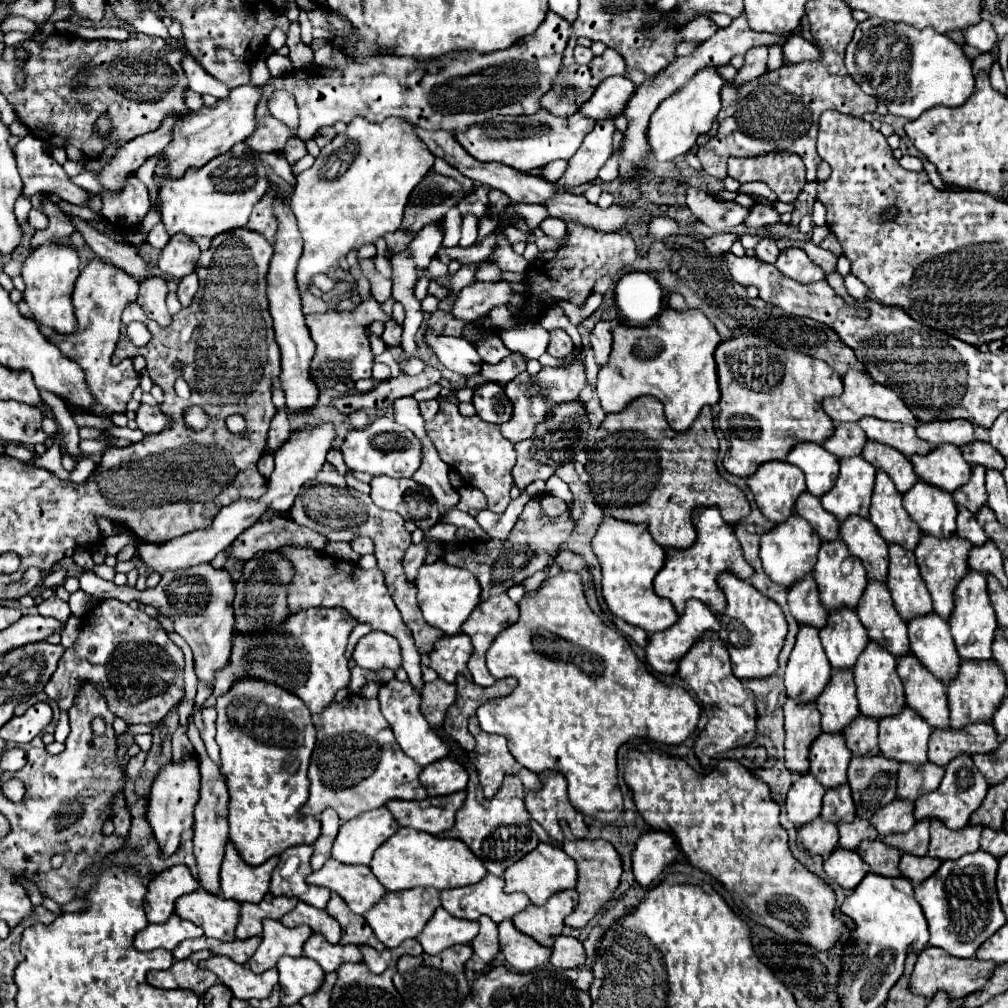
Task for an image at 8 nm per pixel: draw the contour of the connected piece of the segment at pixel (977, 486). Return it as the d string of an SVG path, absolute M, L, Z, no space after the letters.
M972 468L972 476L968 484L958 488L958 492L952 492L954 502L966 506L970 512L978 512L980 506L986 502L986 488L984 488L984 468Z

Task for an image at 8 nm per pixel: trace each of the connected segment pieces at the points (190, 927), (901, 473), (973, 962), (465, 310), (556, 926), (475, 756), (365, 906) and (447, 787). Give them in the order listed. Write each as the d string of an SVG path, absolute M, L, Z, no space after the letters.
M172 914L164 924L148 924L148 928L140 930L134 938L134 948L138 950L156 950L164 948L172 952L180 942L188 938L202 938L204 932L196 924L182 920L178 914Z
M868 440L866 448L862 450L862 456L874 468L886 472L896 484L898 492L906 492L918 480L918 476L914 476L910 460L904 458L900 452L894 452L894 448L884 448L884 444Z
M926 946L916 960L914 972L910 976L910 988L916 994L922 994L926 998L932 998L938 990L946 990L952 998L966 998L968 994L976 992L978 988L982 988L986 984L986 980L992 976L996 964L992 960L984 962L978 958L956 958L946 954L940 948L934 946Z
M474 282L456 296L452 314L464 320L478 320L488 316L488 312L496 306L504 306L510 302L514 290L510 282Z
M564 890L554 894L544 906L526 906L518 916L512 918L514 926L534 938L542 946L552 946L554 938L562 934L564 928L564 918L574 912L578 904L578 894L576 890Z
M480 732L480 740L476 742L474 752L470 752L470 760L480 772L480 786L486 798L492 798L498 792L508 768L516 776L522 774L522 766L514 764L514 758L510 758L504 736Z
M330 858L318 872L312 872L306 882L340 894L356 914L366 914L386 894L386 888L368 866L350 866L334 858Z
M446 756L422 768L420 782L428 790L428 796L446 796L466 788L468 772L460 762Z

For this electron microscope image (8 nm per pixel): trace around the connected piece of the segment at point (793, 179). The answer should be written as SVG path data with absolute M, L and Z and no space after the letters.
M768 152L754 158L730 158L728 174L738 182L762 180L780 202L792 204L806 184L806 168L798 154Z

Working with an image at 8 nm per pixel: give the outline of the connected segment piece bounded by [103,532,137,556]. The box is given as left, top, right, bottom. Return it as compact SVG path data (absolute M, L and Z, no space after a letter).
M123 532L118 535L112 535L104 539L103 545L105 546L108 555L118 554L120 550L129 543L136 544L137 538L130 532Z

